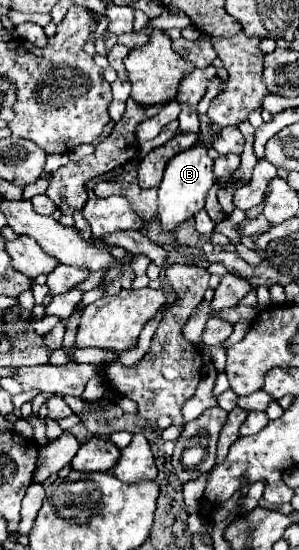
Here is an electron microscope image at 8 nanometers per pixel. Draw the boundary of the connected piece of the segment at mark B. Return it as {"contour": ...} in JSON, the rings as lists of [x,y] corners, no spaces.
{"contour":[[[201,122],[201,130],[199,130],[199,140],[197,144],[193,144],[191,148],[175,154],[163,172],[163,180],[159,186],[159,222],[163,226],[165,232],[171,232],[177,224],[185,222],[185,218],[195,216],[203,206],[205,206],[205,196],[209,192],[209,188],[215,182],[215,174],[213,174],[213,160],[207,156],[207,144],[213,144],[217,138],[219,130],[215,128],[215,124],[211,122]]]}

